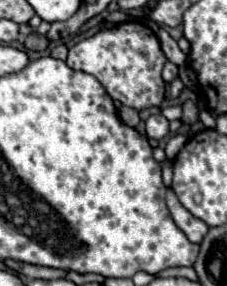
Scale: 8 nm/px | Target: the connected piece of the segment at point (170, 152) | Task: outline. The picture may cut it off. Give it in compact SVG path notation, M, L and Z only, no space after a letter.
M177 134L173 136L165 147L166 157L169 160L174 160L177 153L185 146L187 138L184 135Z

